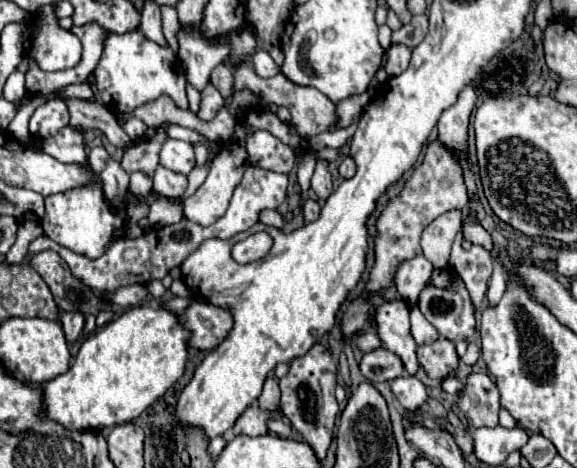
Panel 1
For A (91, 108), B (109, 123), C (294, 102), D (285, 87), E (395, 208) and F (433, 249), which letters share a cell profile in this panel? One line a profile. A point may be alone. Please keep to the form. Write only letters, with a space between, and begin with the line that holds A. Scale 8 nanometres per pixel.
A B
C D
E
F

